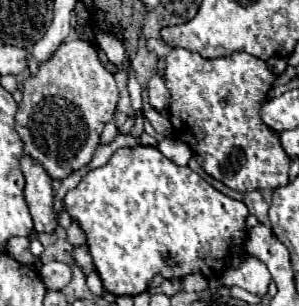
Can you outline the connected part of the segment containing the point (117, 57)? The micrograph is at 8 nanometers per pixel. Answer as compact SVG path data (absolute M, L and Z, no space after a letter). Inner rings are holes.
M106 33L96 34L95 42L98 48L106 54L108 60L114 65L122 64L126 60L126 51L123 41L119 41Z

